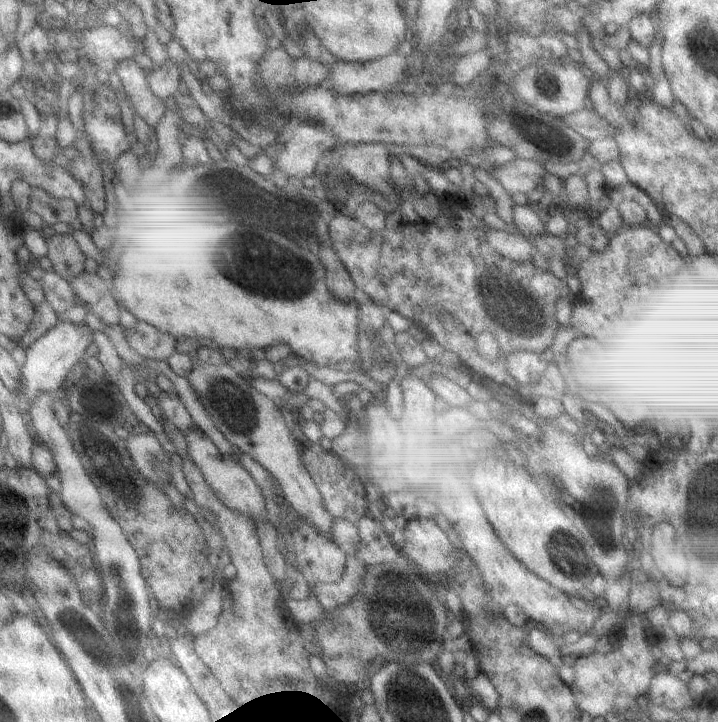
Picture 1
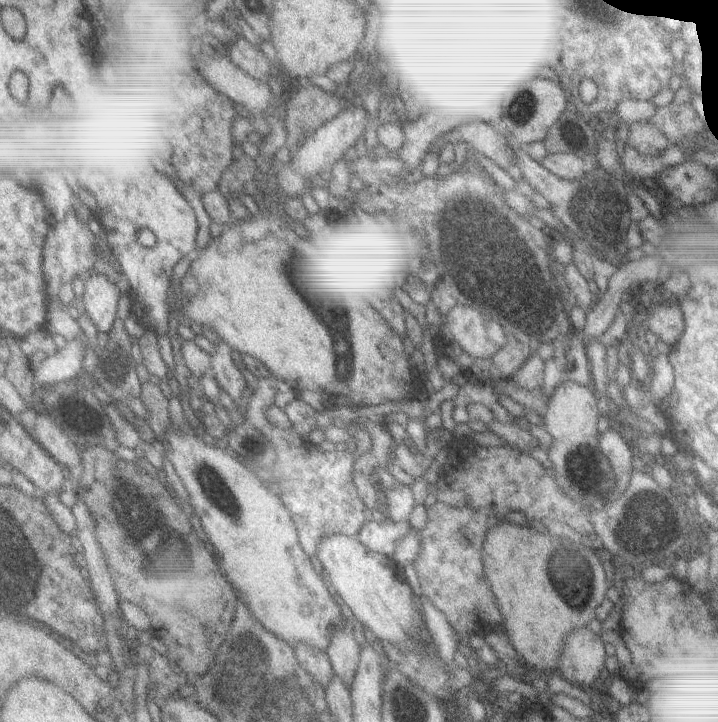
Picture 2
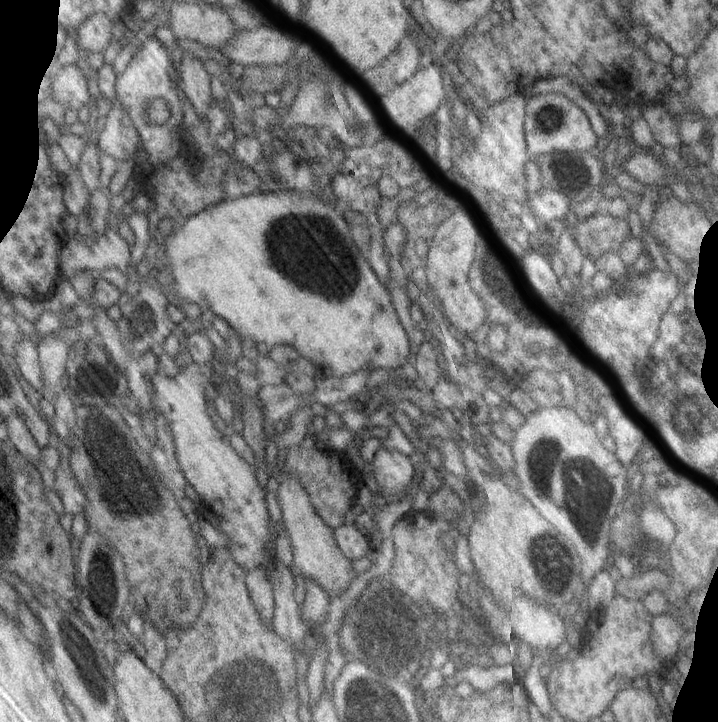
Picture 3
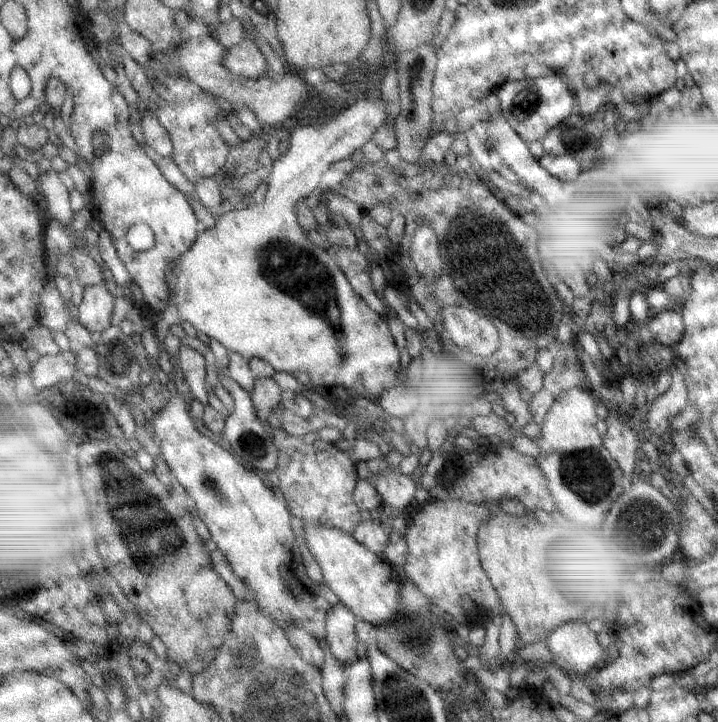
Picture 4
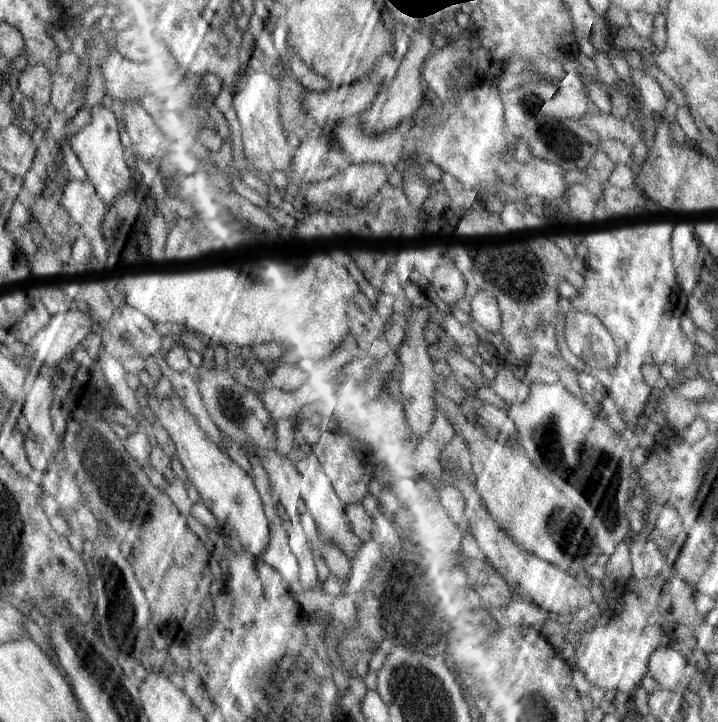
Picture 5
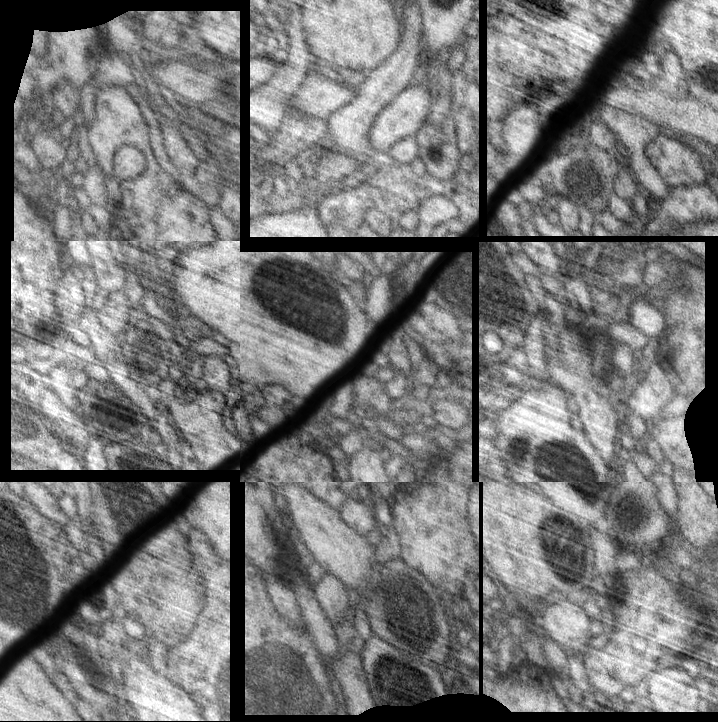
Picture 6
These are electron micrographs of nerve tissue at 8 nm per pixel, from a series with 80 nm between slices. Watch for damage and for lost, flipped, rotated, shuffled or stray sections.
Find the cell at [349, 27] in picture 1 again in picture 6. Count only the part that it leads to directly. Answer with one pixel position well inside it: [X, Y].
[351, 25]

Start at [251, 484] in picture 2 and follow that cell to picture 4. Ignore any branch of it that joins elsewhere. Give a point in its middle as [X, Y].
[246, 522]

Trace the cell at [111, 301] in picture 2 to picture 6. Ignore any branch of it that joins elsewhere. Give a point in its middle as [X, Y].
[115, 316]

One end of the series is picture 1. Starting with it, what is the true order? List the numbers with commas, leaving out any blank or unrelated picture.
1, 5, 3, 6, 4, 2

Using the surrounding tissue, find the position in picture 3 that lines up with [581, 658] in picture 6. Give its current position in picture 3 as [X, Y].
[551, 674]

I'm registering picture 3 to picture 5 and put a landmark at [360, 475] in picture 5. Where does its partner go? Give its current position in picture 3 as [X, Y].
[348, 496]

